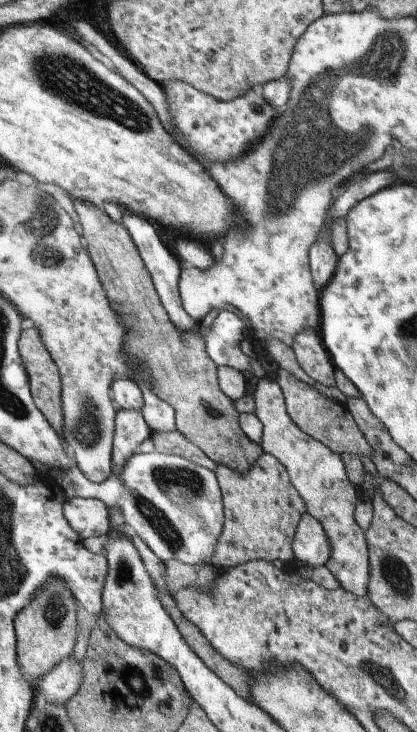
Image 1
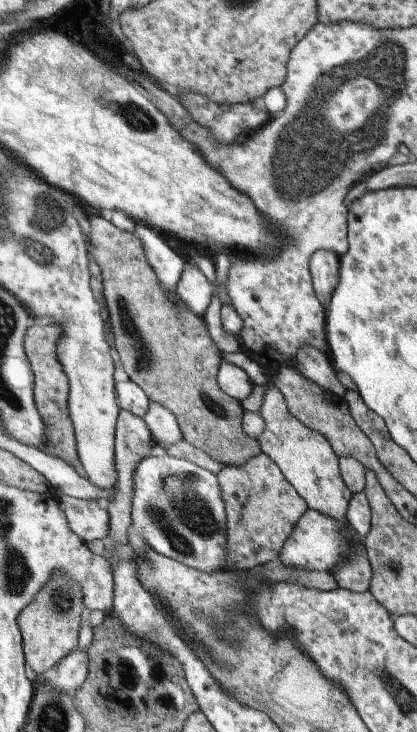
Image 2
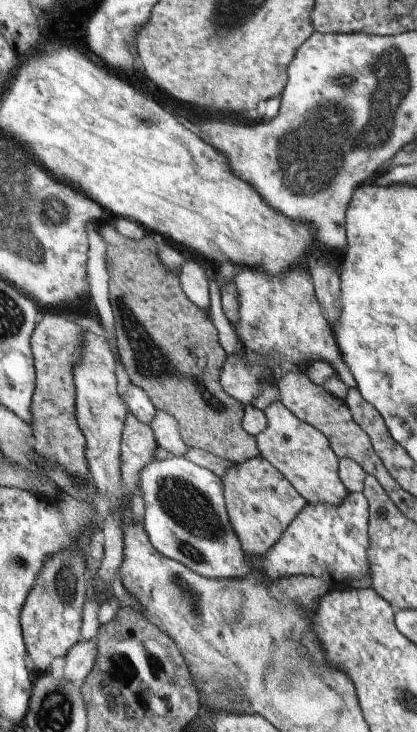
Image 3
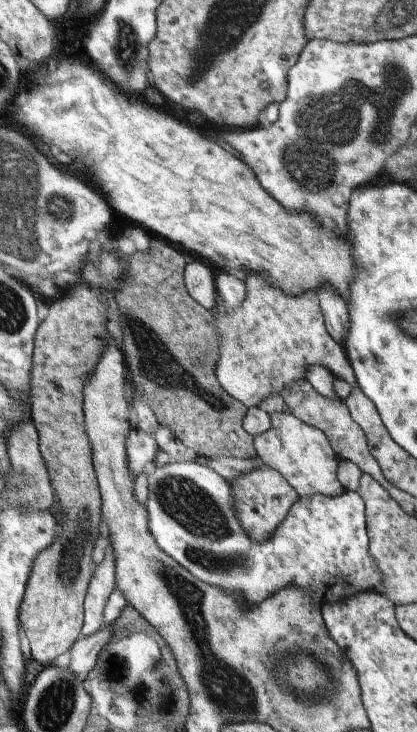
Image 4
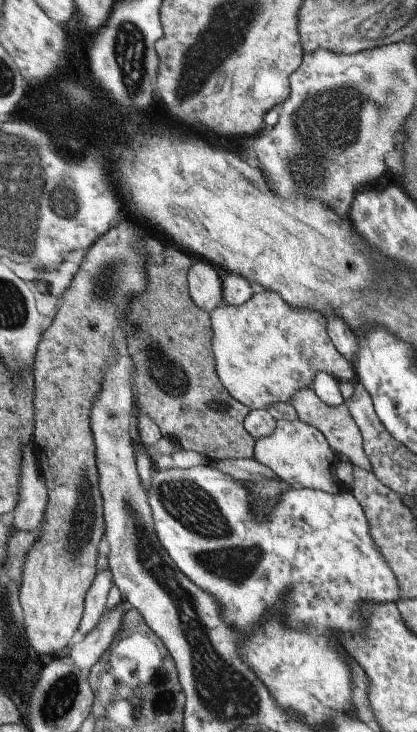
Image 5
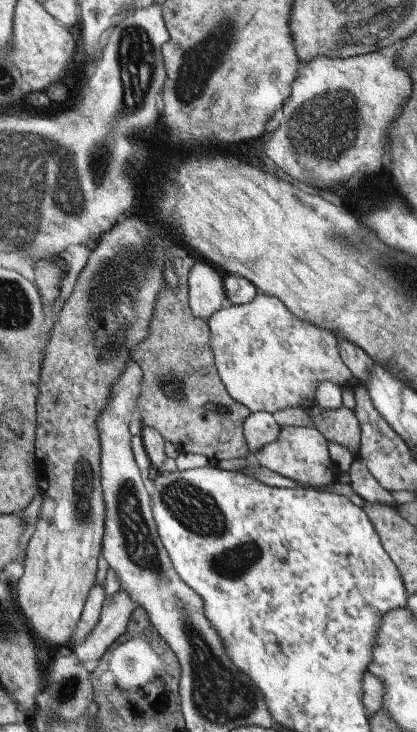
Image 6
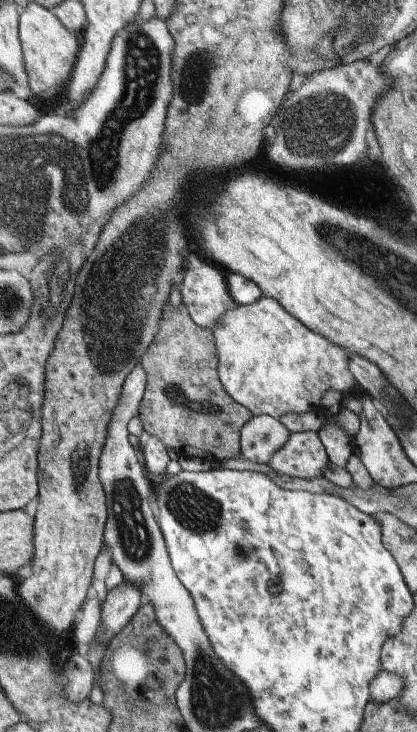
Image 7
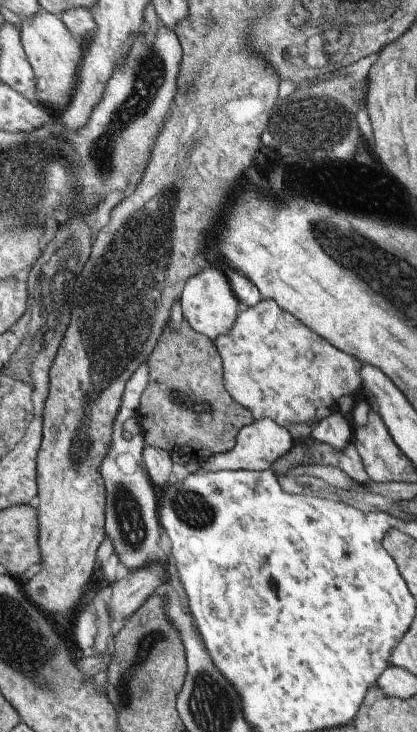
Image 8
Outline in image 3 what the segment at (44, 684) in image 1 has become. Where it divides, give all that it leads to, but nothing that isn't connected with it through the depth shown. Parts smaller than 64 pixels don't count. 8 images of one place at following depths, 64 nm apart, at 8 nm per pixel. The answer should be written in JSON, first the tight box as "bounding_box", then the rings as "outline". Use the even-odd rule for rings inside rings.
{"bounding_box":[62,638,97,684],"outline":[[[96,638],[77,641],[64,656],[62,678],[81,684],[95,662],[97,649]]]}

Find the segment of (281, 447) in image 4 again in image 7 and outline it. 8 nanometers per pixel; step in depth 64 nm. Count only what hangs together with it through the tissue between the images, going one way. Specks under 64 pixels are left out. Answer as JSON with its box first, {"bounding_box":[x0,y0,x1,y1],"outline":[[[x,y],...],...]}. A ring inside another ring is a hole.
{"bounding_box":[269,432,328,478],"outline":[[[316,432],[291,433],[289,442],[269,458],[269,468],[279,474],[299,478],[312,478],[328,465],[325,450]]]}

